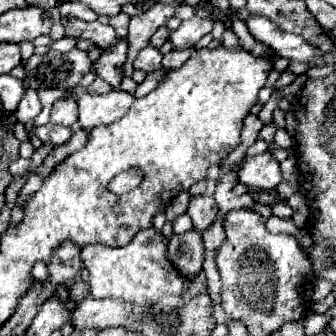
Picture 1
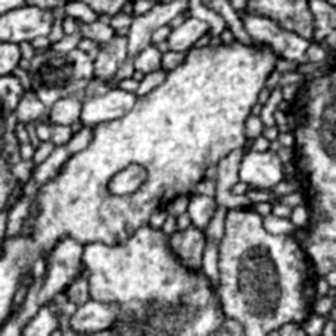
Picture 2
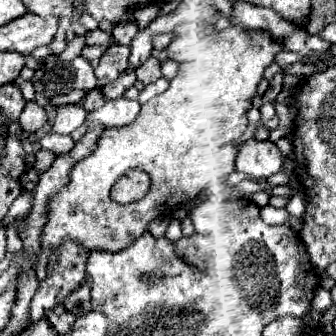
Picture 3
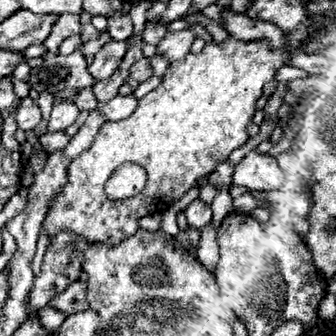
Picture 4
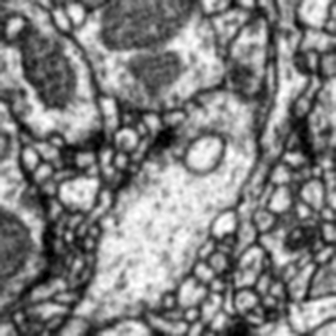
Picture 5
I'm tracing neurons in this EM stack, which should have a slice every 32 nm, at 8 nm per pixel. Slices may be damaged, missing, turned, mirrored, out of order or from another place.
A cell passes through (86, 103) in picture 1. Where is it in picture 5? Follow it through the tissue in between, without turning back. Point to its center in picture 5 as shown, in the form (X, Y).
(224, 225)

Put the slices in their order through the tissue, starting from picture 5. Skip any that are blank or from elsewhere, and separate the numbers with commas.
5, 4, 3, 2, 1

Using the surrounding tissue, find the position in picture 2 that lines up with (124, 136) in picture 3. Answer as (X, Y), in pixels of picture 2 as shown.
(122, 127)

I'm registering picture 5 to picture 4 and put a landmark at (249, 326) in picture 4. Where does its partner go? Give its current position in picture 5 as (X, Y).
(54, 27)

